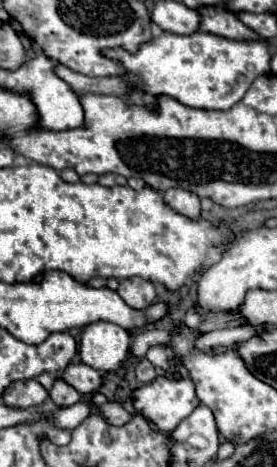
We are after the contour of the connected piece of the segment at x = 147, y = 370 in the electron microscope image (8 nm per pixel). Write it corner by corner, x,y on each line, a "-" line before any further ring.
141,359
141,361
137,363
137,367
135,367
135,375
137,375
137,381
141,381
141,383
153,381
153,379
157,377
153,365
151,365
147,359

